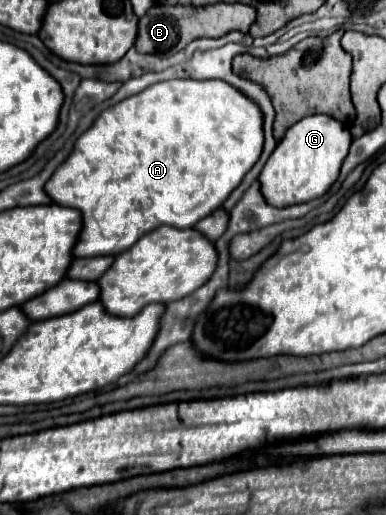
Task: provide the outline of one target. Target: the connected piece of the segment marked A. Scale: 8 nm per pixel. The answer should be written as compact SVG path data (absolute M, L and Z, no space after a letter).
M166 80L104 110L78 138L68 160L48 180L46 192L56 204L82 210L84 230L74 256L116 256L144 236L142 228L146 228L146 222L148 228L192 228L206 214L220 208L256 164L262 146L262 108L238 88L222 80Z

